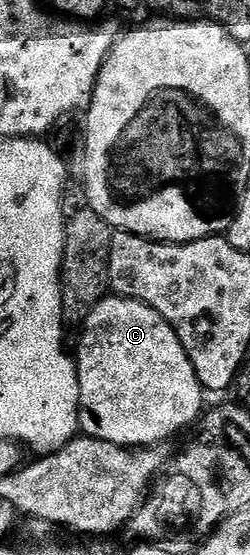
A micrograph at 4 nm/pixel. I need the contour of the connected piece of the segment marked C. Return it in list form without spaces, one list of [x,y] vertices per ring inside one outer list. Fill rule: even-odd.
[[[110,294],[99,301],[80,328],[81,344],[75,350],[79,393],[81,394],[80,430],[90,439],[107,441],[120,447],[156,447],[168,444],[172,435],[180,433],[202,418],[206,392],[197,379],[195,369],[165,318],[138,299],[125,299]]]

